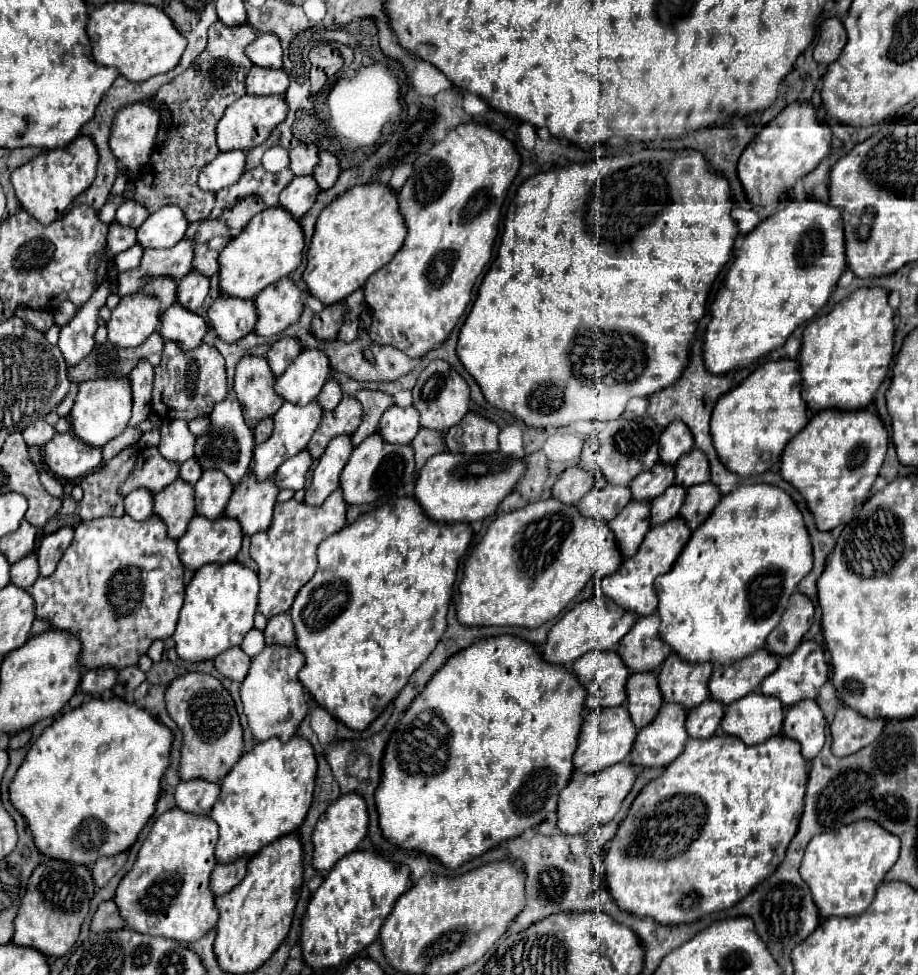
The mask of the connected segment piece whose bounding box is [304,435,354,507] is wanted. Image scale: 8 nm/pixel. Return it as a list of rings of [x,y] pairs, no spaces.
[[[342,435],[338,439],[332,439],[322,457],[318,459],[318,467],[314,469],[312,485],[306,491],[304,501],[312,507],[318,507],[324,503],[324,499],[338,489],[338,479],[342,473],[342,467],[346,465],[346,459],[350,457],[350,437]]]

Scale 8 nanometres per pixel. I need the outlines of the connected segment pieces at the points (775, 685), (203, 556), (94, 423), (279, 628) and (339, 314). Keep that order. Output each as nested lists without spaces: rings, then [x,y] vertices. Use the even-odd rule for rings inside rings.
[[[804,641],[804,643],[800,643],[798,651],[794,651],[794,655],[780,659],[778,669],[762,681],[760,691],[764,695],[772,695],[772,697],[780,699],[784,707],[790,707],[802,699],[816,699],[820,693],[820,687],[826,681],[828,681],[828,661],[826,661],[824,649],[814,641]]]
[[[196,515],[190,521],[188,531],[178,539],[178,555],[180,555],[180,561],[186,569],[196,571],[196,569],[200,569],[202,565],[208,565],[208,563],[224,565],[224,563],[234,561],[238,551],[240,551],[240,545],[242,545],[242,529],[240,529],[240,523],[236,519],[220,517],[220,519],[210,521],[206,517]]]
[[[128,379],[86,381],[80,385],[80,391],[70,411],[72,433],[86,445],[102,449],[108,441],[112,441],[116,435],[120,435],[126,429],[130,411],[132,411],[132,391]]]
[[[280,613],[280,615],[274,615],[272,619],[268,619],[264,637],[266,637],[266,645],[294,645],[296,635],[294,635],[290,615]]]
[[[338,303],[338,305],[330,305],[330,307],[324,307],[322,313],[318,313],[312,321],[312,335],[316,339],[336,339],[336,333],[338,333],[338,327],[342,325],[344,321],[344,303]]]

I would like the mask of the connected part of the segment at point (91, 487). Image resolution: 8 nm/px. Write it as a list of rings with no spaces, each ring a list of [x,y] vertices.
[[[124,449],[104,469],[94,471],[80,479],[84,497],[78,507],[78,515],[82,517],[82,521],[106,515],[112,517],[124,515],[124,497],[118,493],[118,487],[132,471],[134,459],[136,459],[136,449]]]

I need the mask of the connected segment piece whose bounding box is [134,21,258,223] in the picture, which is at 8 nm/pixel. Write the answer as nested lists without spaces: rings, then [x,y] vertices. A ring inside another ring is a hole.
[[[216,21],[208,29],[208,47],[198,55],[198,59],[170,83],[166,83],[150,99],[150,105],[158,109],[166,105],[172,113],[172,125],[166,139],[152,153],[150,161],[144,165],[134,187],[134,201],[144,205],[148,213],[158,211],[164,205],[176,205],[184,211],[188,223],[204,221],[214,207],[214,193],[204,193],[196,179],[202,167],[210,163],[220,151],[216,147],[216,125],[222,119],[226,107],[240,99],[246,93],[244,79],[252,69],[250,59],[246,59],[244,49],[252,43],[258,33],[248,27],[226,27],[222,21]]]

